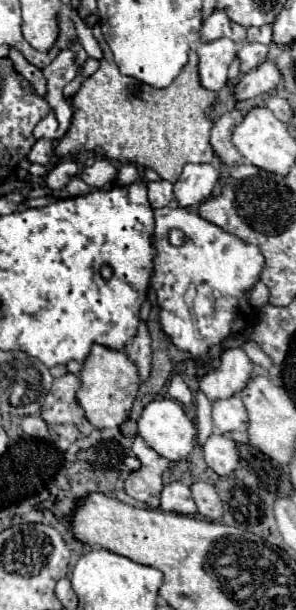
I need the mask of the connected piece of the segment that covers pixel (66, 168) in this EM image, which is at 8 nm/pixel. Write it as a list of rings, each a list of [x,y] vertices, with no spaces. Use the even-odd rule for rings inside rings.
[[[61,162],[47,174],[45,182],[51,190],[61,190],[61,188],[67,186],[67,182],[73,176],[77,176],[77,164],[75,162]]]

